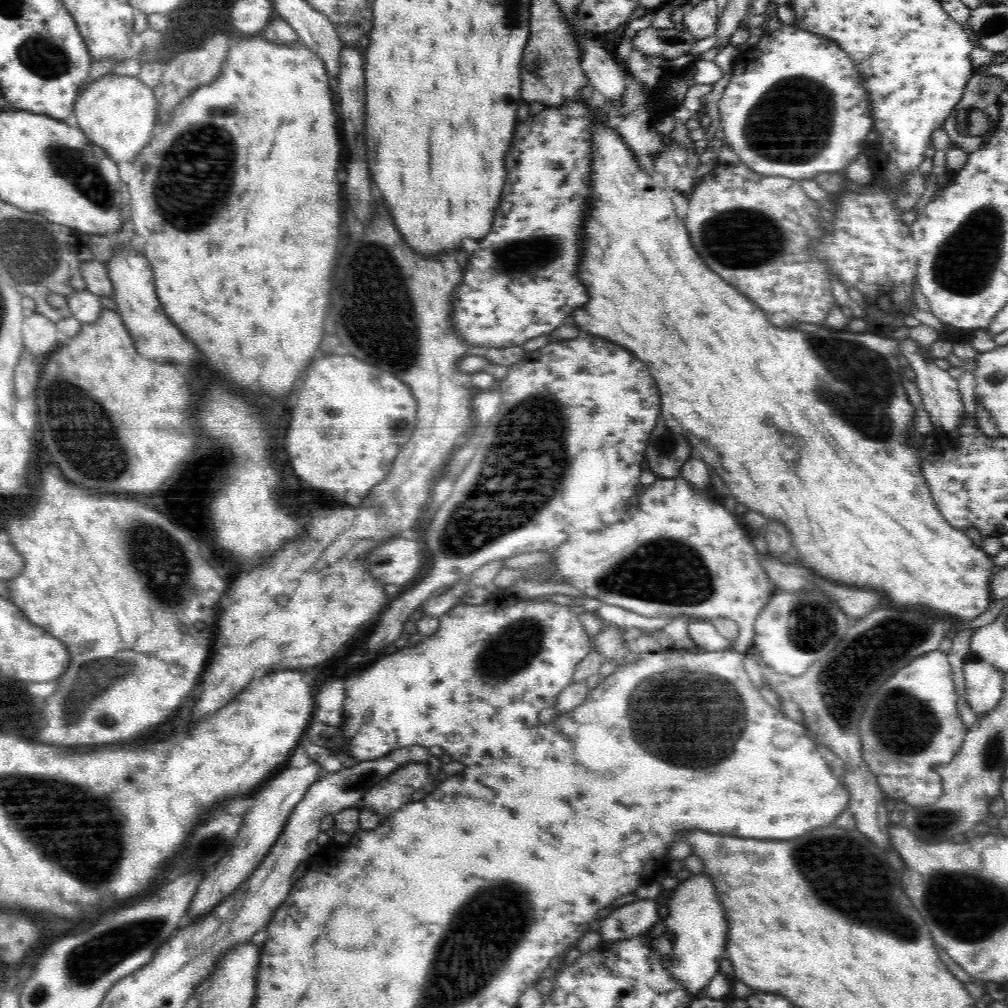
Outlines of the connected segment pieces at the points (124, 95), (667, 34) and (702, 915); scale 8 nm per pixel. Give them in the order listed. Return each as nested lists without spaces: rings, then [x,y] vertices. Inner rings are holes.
[[[107,73],[79,92],[73,113],[88,140],[101,146],[115,163],[132,163],[150,142],[151,131],[159,122],[156,118],[158,107],[154,91],[140,79]]]
[[[650,26],[650,28],[640,30],[640,32],[632,38],[633,49],[638,49],[638,51],[642,52],[642,55],[659,56],[666,60],[690,54],[696,42],[698,42],[698,39],[696,39],[694,35],[688,34],[688,30],[682,26],[670,26],[665,29]]]
[[[698,874],[686,882],[682,882],[677,886],[668,904],[670,913],[667,917],[662,918],[660,928],[658,930],[652,946],[656,952],[660,952],[666,960],[674,960],[672,962],[672,976],[680,982],[684,982],[684,986],[688,988],[690,994],[698,994],[707,984],[714,978],[714,974],[718,972],[718,966],[722,962],[722,958],[728,956],[726,952],[726,932],[728,932],[728,920],[724,914],[722,904],[718,902],[718,894],[716,888],[710,880],[710,876]]]

